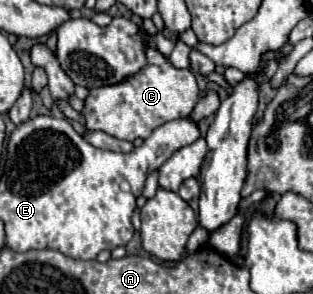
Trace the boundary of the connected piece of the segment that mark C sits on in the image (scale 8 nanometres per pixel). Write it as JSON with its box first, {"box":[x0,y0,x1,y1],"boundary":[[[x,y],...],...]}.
{"box":[82,46,198,142],"boundary":[[[152,46],[148,48],[148,64],[136,76],[116,84],[90,90],[86,106],[82,110],[86,118],[86,128],[102,130],[118,140],[134,142],[136,138],[148,138],[154,128],[188,116],[198,102],[198,84],[190,70],[176,70],[168,58],[164,58]]]}

